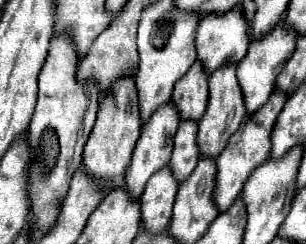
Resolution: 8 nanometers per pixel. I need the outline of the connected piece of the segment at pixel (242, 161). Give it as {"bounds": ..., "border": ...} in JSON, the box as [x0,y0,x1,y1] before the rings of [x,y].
{"bounds":[215,90,285,212],"border":[[[273,90],[273,96],[269,98],[269,102],[265,102],[257,112],[253,112],[253,116],[247,116],[241,126],[237,128],[237,132],[229,138],[225,150],[221,152],[221,156],[217,158],[217,186],[215,186],[215,202],[217,208],[223,212],[227,210],[233,200],[241,194],[241,188],[245,186],[245,180],[249,178],[251,170],[257,168],[259,164],[263,164],[269,158],[269,132],[273,132],[273,124],[277,122],[277,112],[281,112],[281,108],[285,106],[285,92],[277,92]]]}

